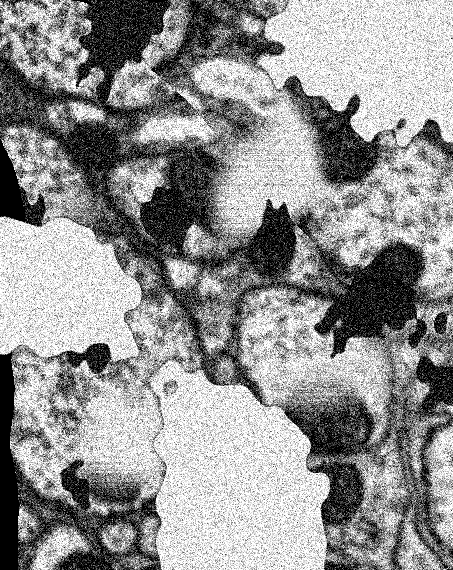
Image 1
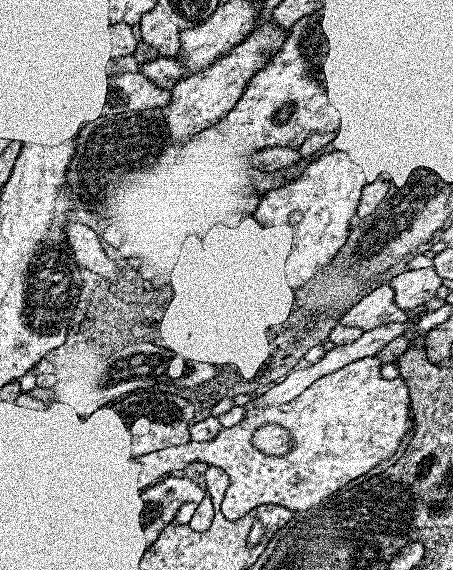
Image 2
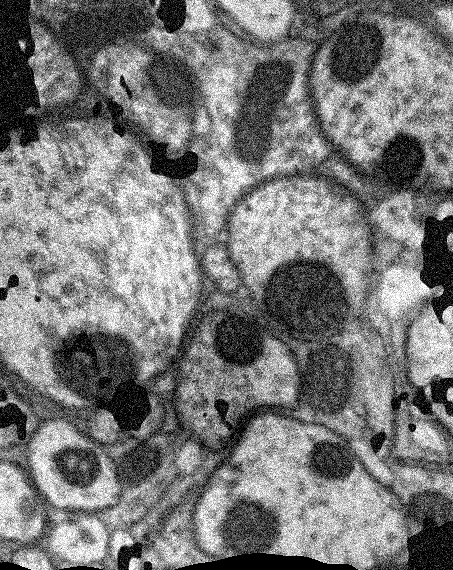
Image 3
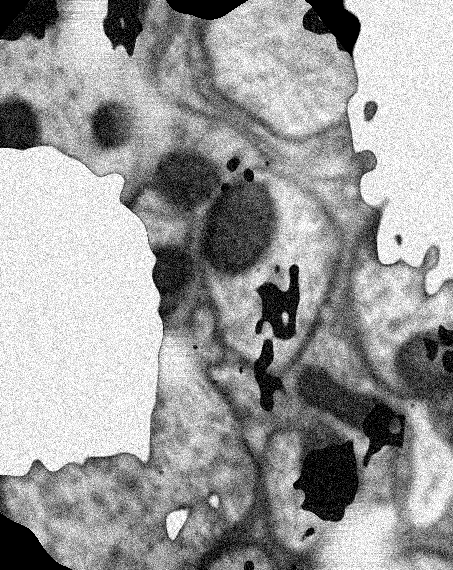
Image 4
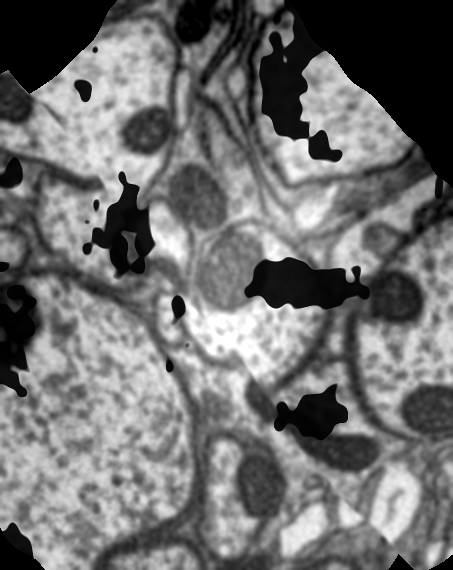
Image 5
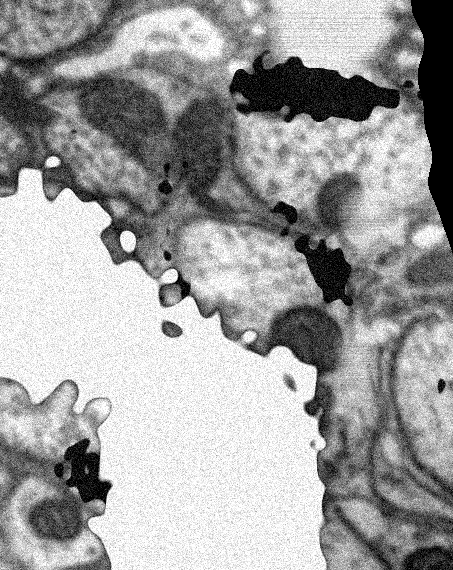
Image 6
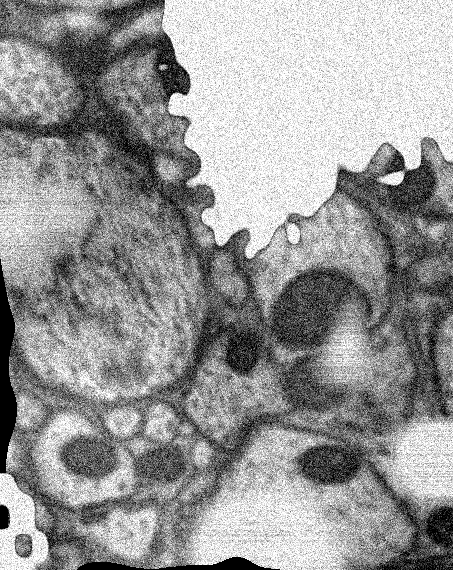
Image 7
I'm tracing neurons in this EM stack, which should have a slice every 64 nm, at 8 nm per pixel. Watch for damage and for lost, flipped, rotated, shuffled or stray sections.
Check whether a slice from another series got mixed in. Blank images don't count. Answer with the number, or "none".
2

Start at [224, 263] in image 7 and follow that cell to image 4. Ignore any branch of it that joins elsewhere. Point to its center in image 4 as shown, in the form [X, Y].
[204, 343]

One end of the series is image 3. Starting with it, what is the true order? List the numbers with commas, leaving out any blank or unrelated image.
3, 5, 4, 1, 7, 6

